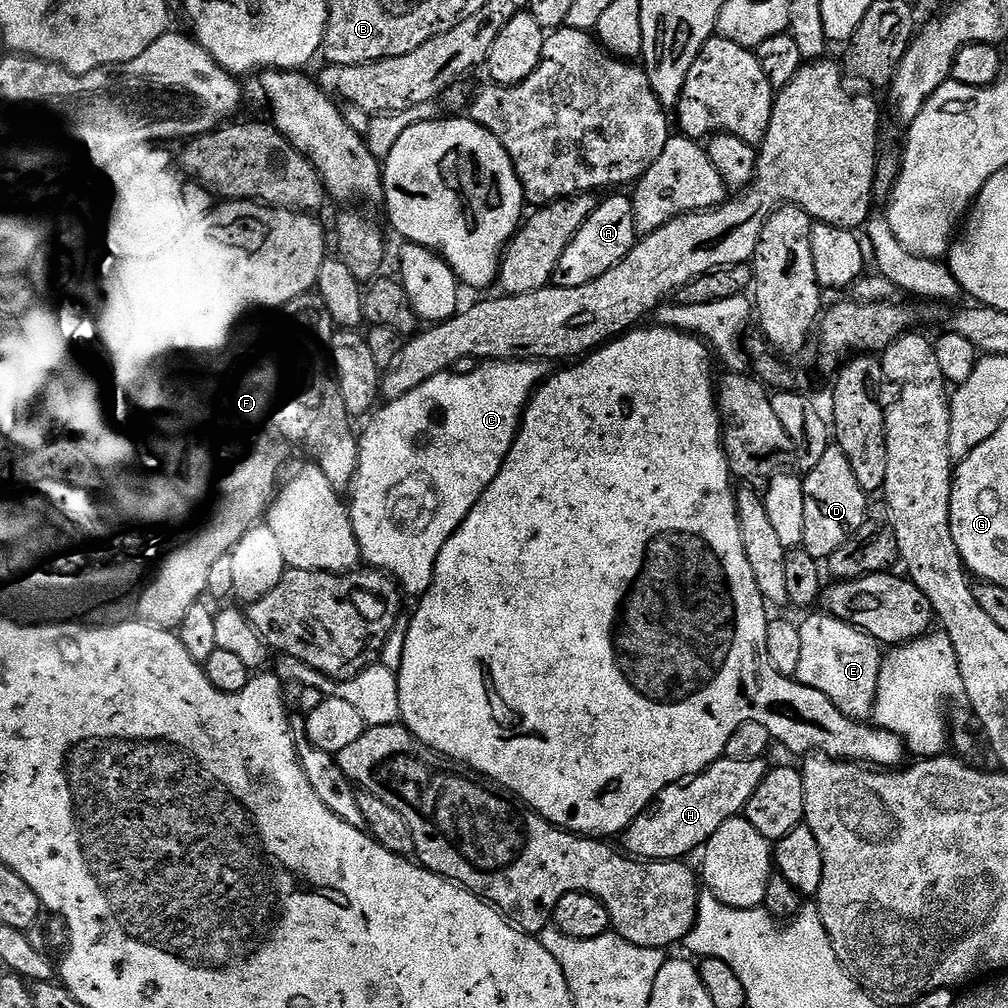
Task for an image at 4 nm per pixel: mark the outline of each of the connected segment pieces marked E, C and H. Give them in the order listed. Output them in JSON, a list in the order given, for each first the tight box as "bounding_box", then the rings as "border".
[{"bounding_box":[795,614,882,722],"border":[[[808,614],[800,624],[802,634],[802,659],[795,679],[801,684],[826,694],[842,714],[851,720],[868,722],[876,710],[876,695],[882,663],[882,648],[878,641],[862,629],[847,624],[837,616]]]},{"bounding_box":[350,360,549,598],"border":[[[490,360],[484,362],[474,374],[456,374],[449,370],[422,382],[422,386],[416,386],[414,390],[410,390],[410,394],[389,401],[385,405],[386,408],[381,407],[367,421],[367,423],[369,422],[368,429],[365,430],[364,436],[362,432],[358,440],[360,457],[358,458],[356,478],[350,485],[352,525],[354,526],[354,534],[358,538],[360,554],[365,565],[393,577],[396,583],[400,585],[401,593],[408,595],[409,592],[413,598],[427,594],[434,578],[434,566],[438,562],[438,554],[442,554],[442,546],[446,546],[448,539],[462,526],[462,522],[468,517],[470,510],[474,510],[474,506],[480,501],[482,494],[490,486],[490,482],[494,482],[494,478],[498,478],[498,470],[502,470],[502,466],[508,461],[512,443],[516,441],[516,435],[520,432],[524,409],[527,408],[529,400],[532,399],[532,393],[540,387],[549,372],[549,365],[539,360]]]},{"bounding_box":[622,758,770,862],"border":[[[727,758],[714,761],[705,772],[700,772],[679,784],[668,784],[662,790],[659,801],[647,808],[641,816],[622,833],[622,848],[629,857],[641,862],[649,860],[684,860],[692,851],[703,849],[709,838],[722,826],[722,822],[741,815],[744,808],[754,798],[754,792],[768,776],[770,764],[767,759],[754,762],[734,762]]]}]

